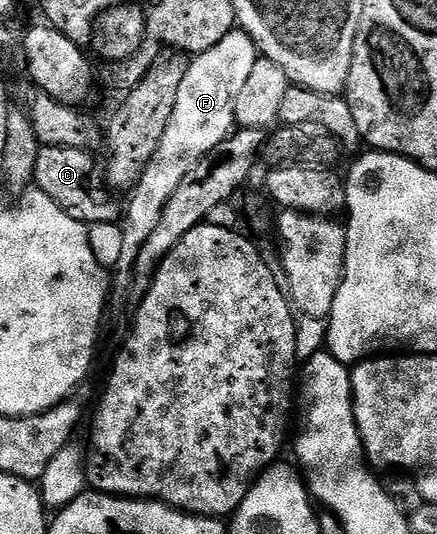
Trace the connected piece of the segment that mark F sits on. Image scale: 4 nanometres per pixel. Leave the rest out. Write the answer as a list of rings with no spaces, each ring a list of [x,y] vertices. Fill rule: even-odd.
[[[235,28],[216,48],[208,48],[208,52],[197,55],[189,63],[184,72],[184,80],[180,83],[180,92],[176,95],[176,108],[164,131],[164,136],[156,148],[148,165],[142,170],[137,185],[129,195],[130,206],[125,207],[124,217],[120,225],[124,236],[124,249],[120,251],[120,260],[116,273],[112,278],[112,306],[122,310],[126,306],[126,297],[132,294],[132,274],[136,264],[136,256],[140,256],[140,248],[144,248],[144,240],[152,236],[156,223],[160,221],[160,212],[164,212],[164,204],[172,200],[172,192],[176,192],[180,180],[196,168],[196,164],[216,144],[230,137],[235,129],[234,105],[236,96],[244,89],[244,83],[252,68],[259,60],[258,45],[241,28]]]

